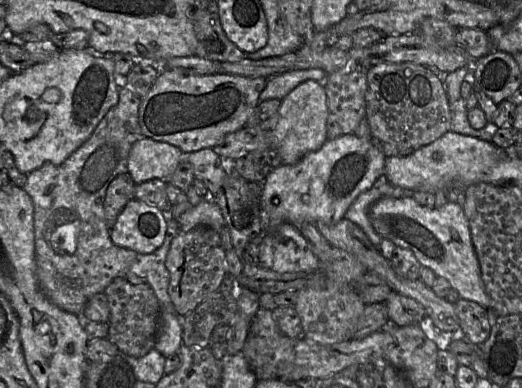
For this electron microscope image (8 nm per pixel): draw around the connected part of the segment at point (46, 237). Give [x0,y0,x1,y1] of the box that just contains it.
[23,76,180,317]

